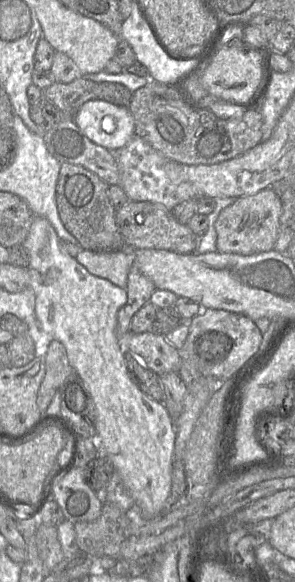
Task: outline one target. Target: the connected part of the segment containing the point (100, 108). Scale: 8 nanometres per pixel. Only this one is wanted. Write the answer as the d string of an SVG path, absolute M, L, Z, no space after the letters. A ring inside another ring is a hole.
M103 100L85 102L73 120L89 140L109 151L124 147L135 136L130 109Z

